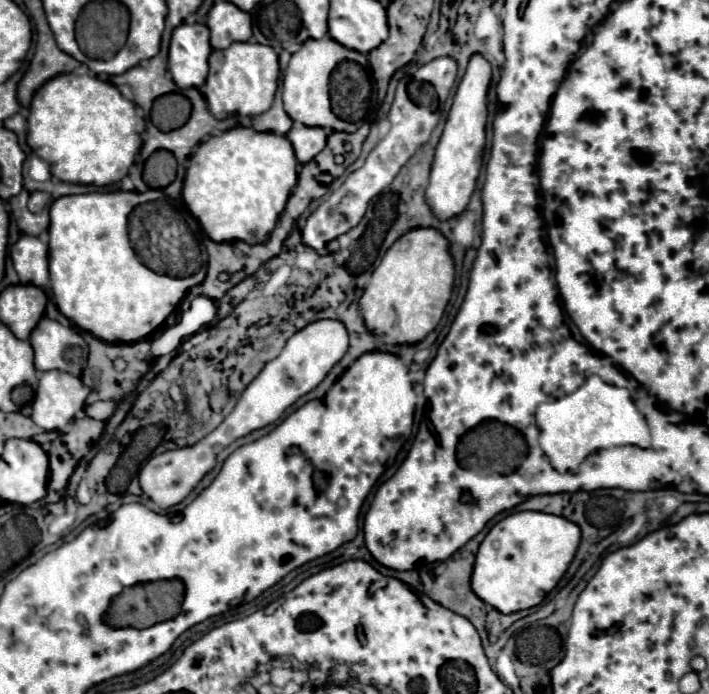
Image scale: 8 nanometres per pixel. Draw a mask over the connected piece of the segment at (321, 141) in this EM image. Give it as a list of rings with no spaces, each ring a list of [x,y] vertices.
[[[295,122],[293,128],[287,134],[289,142],[295,148],[295,156],[301,164],[307,164],[309,160],[313,160],[327,142],[327,132],[323,128],[309,128],[305,124]]]

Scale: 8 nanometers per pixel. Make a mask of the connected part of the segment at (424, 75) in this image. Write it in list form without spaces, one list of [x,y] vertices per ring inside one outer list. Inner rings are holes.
[[[435,58],[429,64],[421,66],[413,78],[419,82],[429,82],[435,86],[435,92],[439,96],[439,102],[445,102],[445,98],[449,96],[451,86],[455,84],[455,76],[457,76],[457,62],[453,58]]]

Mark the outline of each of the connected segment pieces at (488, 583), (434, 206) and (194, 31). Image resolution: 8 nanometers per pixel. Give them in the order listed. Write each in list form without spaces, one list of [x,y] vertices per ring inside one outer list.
[[[515,512],[497,522],[479,546],[471,586],[475,594],[503,614],[533,608],[557,586],[567,572],[581,532],[563,516],[545,512]]]
[[[475,54],[469,60],[467,72],[455,92],[443,134],[435,148],[435,160],[431,166],[429,184],[425,188],[427,204],[435,218],[449,220],[459,216],[475,190],[477,176],[483,162],[483,148],[485,148],[485,124],[487,124],[487,88],[491,82],[491,66],[481,56]]]
[[[203,22],[181,24],[179,28],[173,30],[171,48],[169,48],[169,72],[179,88],[201,88],[205,84],[205,78],[209,72],[207,58],[211,50],[213,48],[209,44],[209,28]]]

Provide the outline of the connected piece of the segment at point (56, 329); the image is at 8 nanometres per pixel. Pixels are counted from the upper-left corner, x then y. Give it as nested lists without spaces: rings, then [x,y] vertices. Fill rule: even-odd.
[[[43,318],[35,326],[35,332],[31,332],[29,342],[35,350],[37,370],[63,370],[81,376],[87,364],[87,344],[77,330]]]

